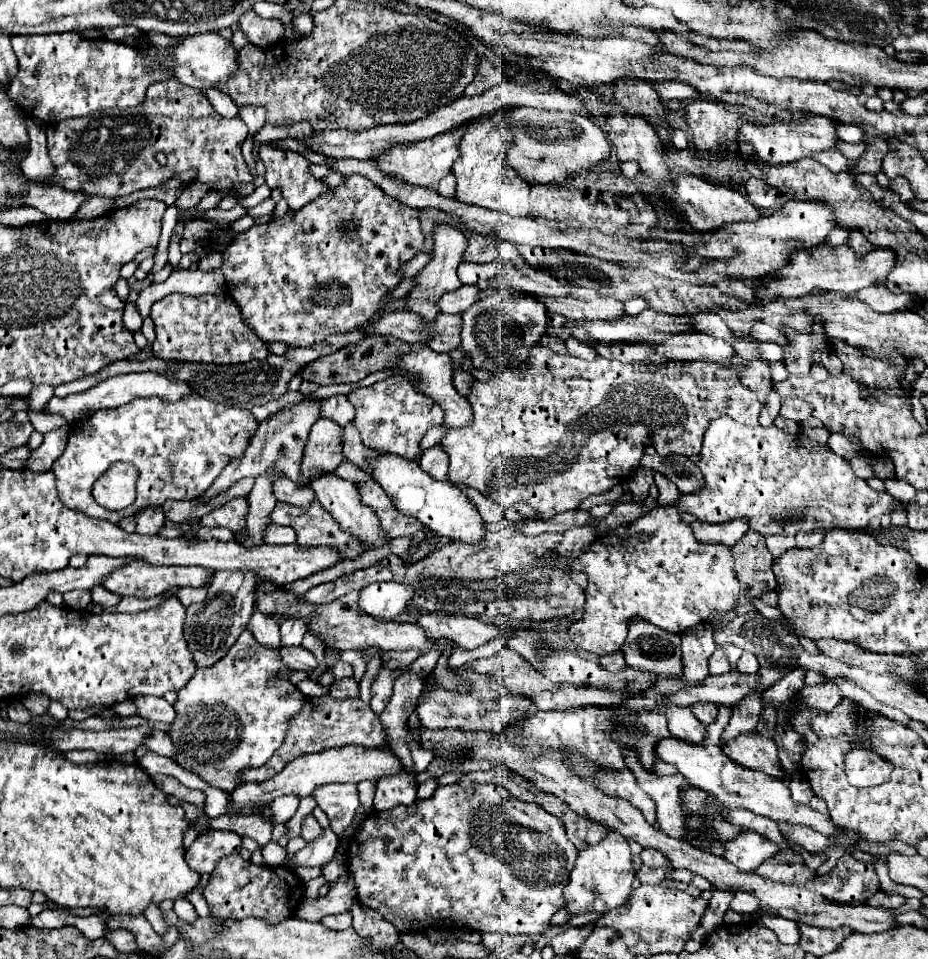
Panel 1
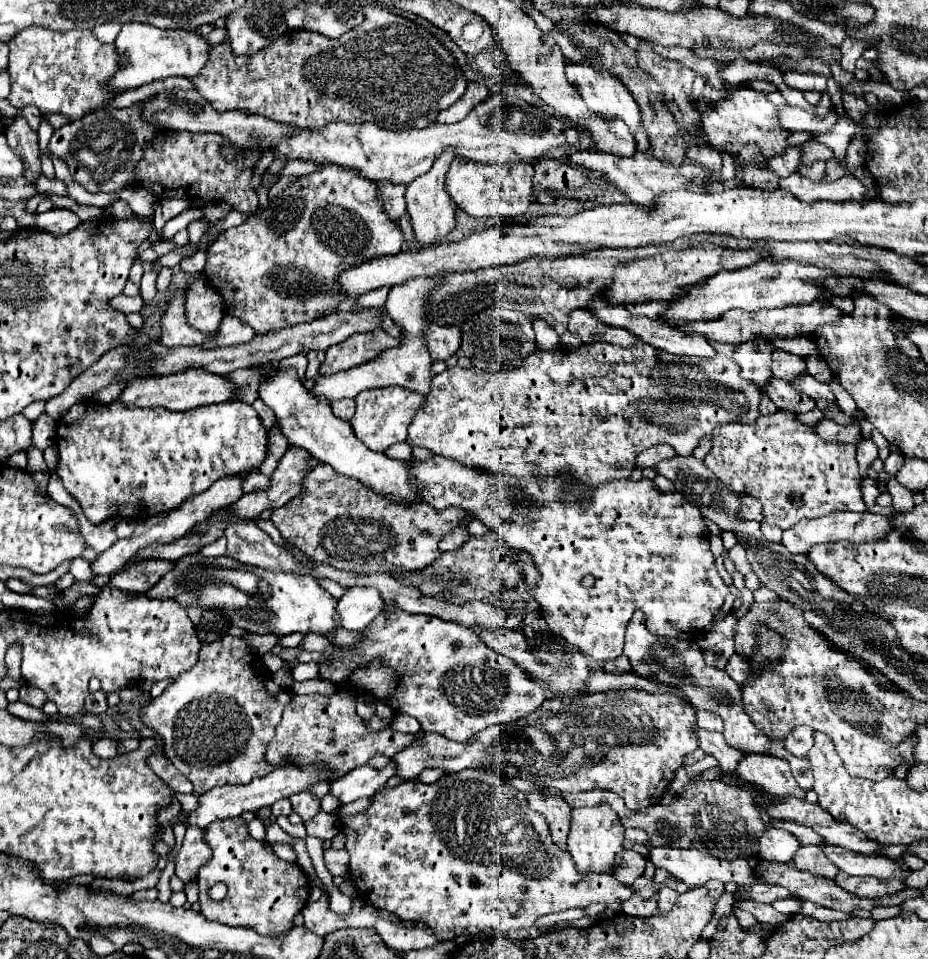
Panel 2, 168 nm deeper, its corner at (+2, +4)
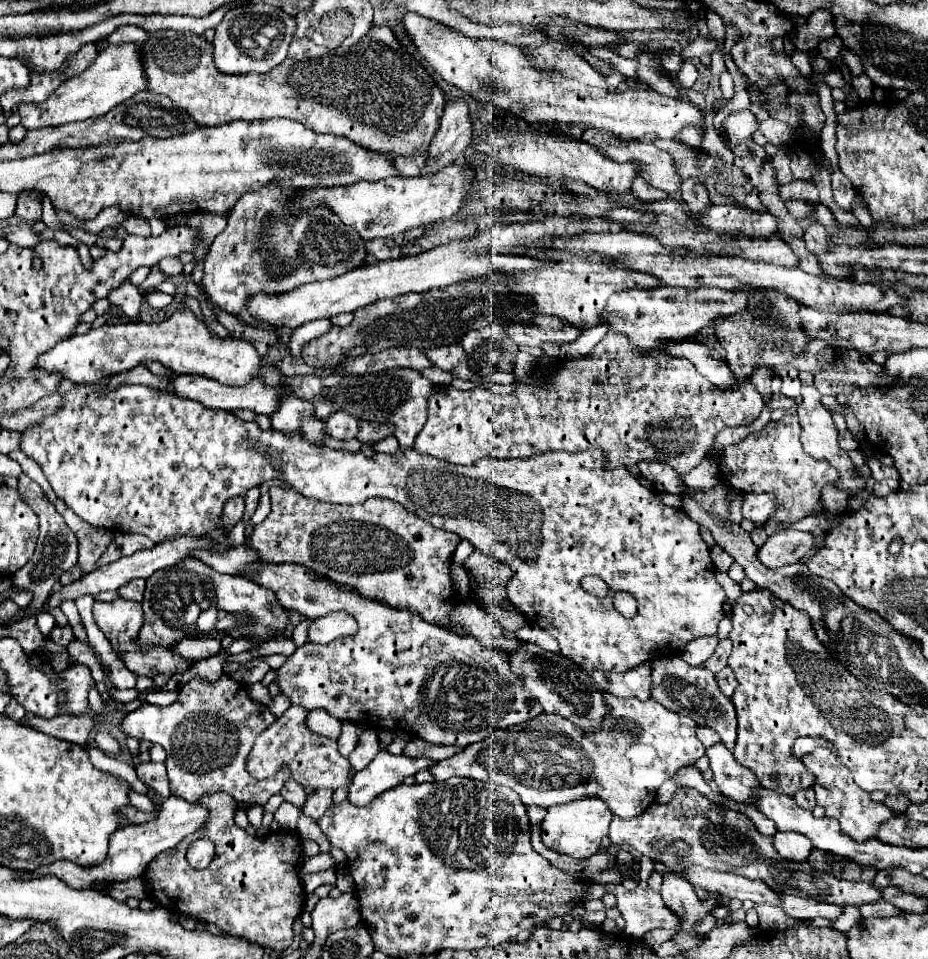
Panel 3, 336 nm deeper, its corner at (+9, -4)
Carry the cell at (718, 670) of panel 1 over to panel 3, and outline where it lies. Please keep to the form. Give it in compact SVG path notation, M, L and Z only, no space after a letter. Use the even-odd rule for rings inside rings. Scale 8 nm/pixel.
M721 639L715 653L705 661L705 667L711 671L711 673L719 673L723 667L727 667L727 657L731 653L731 641L727 639Z

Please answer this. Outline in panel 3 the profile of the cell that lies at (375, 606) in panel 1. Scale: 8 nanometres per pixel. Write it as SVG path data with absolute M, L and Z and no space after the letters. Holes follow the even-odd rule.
M329 613L315 619L309 627L309 641L311 643L331 643L339 637L349 637L357 631L357 621L349 613Z

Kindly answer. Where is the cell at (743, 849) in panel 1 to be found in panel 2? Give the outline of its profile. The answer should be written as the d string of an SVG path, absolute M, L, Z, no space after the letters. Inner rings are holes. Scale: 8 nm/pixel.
M768 827L760 839L760 857L764 861L792 863L798 849L800 849L800 841L786 829Z

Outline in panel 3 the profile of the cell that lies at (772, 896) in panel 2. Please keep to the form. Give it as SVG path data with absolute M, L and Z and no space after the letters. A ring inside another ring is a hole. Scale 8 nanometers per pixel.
M779 893L779 897L783 897L783 901L779 901L779 907L789 917L801 917L801 919L825 917L829 921L835 921L841 915L839 905L829 905L817 899L807 899L807 897L797 897L797 895L787 895L787 893Z

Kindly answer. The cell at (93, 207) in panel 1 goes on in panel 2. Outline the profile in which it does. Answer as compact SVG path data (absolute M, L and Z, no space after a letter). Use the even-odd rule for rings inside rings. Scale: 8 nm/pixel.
M52 209L46 211L42 215L36 217L36 229L46 231L46 233L56 233L56 235L64 235L70 233L72 229L76 229L80 225L80 219L74 211L70 209Z

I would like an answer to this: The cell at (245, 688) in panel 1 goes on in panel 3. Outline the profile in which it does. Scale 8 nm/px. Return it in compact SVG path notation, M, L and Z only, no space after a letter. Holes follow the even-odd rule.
M221 675L217 681L193 677L177 693L177 701L167 707L143 703L143 707L127 713L121 725L125 735L139 741L149 739L167 751L165 765L171 791L177 797L195 803L205 793L223 791L239 803L257 801L263 805L271 795L281 791L281 787L292 777L288 768L283 767L267 779L253 779L245 769L247 755L257 735L277 719L267 705L263 707L253 701L245 685L227 675Z

